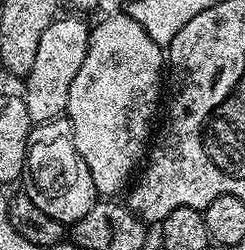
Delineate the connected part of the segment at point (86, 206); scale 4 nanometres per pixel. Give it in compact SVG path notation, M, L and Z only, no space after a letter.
M49 121L32 128L27 144L26 181L25 191L29 199L33 199L45 215L53 215L53 219L62 221L64 226L70 227L81 219L81 215L89 215L97 194L93 187L93 175L89 175L89 167L85 167L85 159L81 159L75 146L70 121Z

